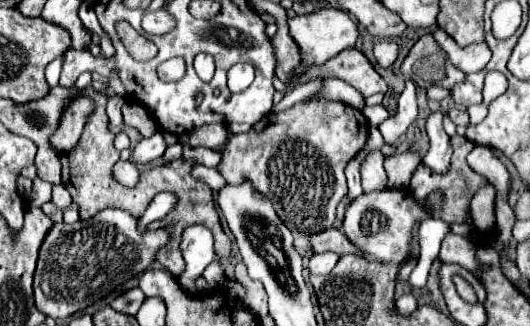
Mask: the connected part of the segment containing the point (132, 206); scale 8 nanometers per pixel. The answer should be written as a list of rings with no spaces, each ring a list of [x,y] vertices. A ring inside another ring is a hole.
[[[84,86],[84,90],[86,90],[84,96],[94,98],[96,110],[90,116],[90,122],[86,122],[86,130],[82,132],[82,138],[80,138],[78,146],[72,152],[62,154],[62,184],[70,192],[72,202],[78,206],[80,220],[88,220],[88,218],[92,218],[96,212],[100,212],[104,208],[122,208],[122,210],[130,212],[132,216],[139,219],[156,194],[172,192],[172,194],[178,196],[178,202],[176,202],[174,210],[170,214],[166,214],[162,220],[156,220],[156,222],[152,222],[147,226],[148,230],[156,230],[156,228],[168,226],[172,222],[172,240],[158,252],[156,262],[160,266],[168,268],[176,276],[182,274],[184,258],[182,258],[182,252],[180,252],[180,238],[182,238],[182,232],[186,230],[186,226],[192,226],[192,224],[206,224],[206,228],[210,228],[210,232],[214,234],[216,256],[219,258],[228,256],[231,252],[232,243],[230,238],[224,234],[222,226],[220,226],[220,218],[218,218],[218,212],[214,208],[212,190],[210,190],[208,184],[196,180],[190,174],[192,168],[196,166],[196,162],[194,160],[172,160],[172,162],[166,162],[162,166],[144,170],[140,182],[134,188],[122,186],[120,182],[116,182],[112,178],[112,168],[119,161],[120,152],[114,148],[112,132],[108,130],[108,118],[106,118],[106,110],[104,110],[106,108],[106,98],[102,94],[98,94],[92,86],[90,88]]]

